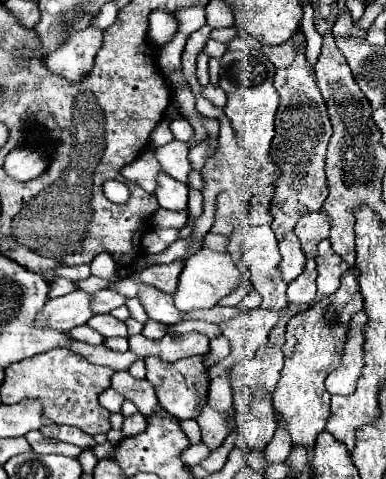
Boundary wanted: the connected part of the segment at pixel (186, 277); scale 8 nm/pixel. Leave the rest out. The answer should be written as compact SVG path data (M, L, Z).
M209 248L199 250L195 256L191 256L179 276L179 286L173 294L175 308L179 312L189 312L195 308L213 308L221 298L231 294L241 284L241 270L231 260L229 252L213 252Z

